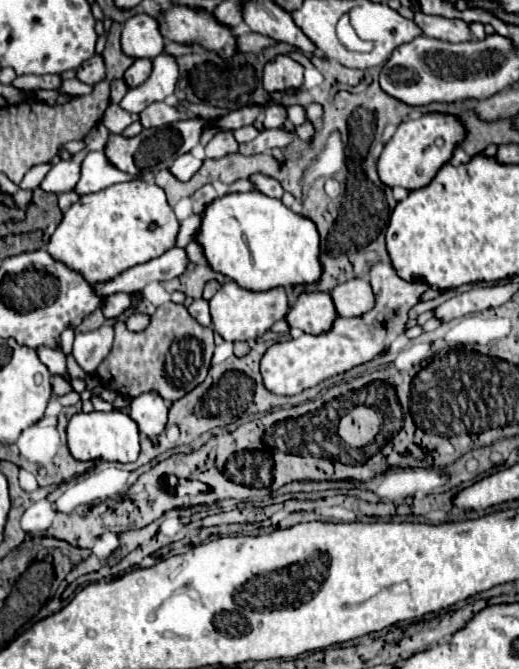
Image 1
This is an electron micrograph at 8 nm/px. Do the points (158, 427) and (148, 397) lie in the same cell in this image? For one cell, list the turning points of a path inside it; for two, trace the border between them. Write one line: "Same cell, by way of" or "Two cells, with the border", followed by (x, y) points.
Same cell, by way of (153, 412)

